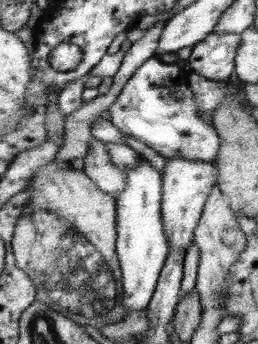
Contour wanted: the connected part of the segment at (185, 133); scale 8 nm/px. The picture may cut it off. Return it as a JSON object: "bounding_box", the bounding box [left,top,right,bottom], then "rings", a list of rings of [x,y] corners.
{"bounding_box":[108,55,221,163],"rings":[[[160,55],[150,58],[136,70],[108,111],[109,120],[121,132],[140,140],[162,157],[185,157],[212,163],[217,159],[221,137],[214,125],[203,120],[198,112],[186,73],[166,63]]]}

